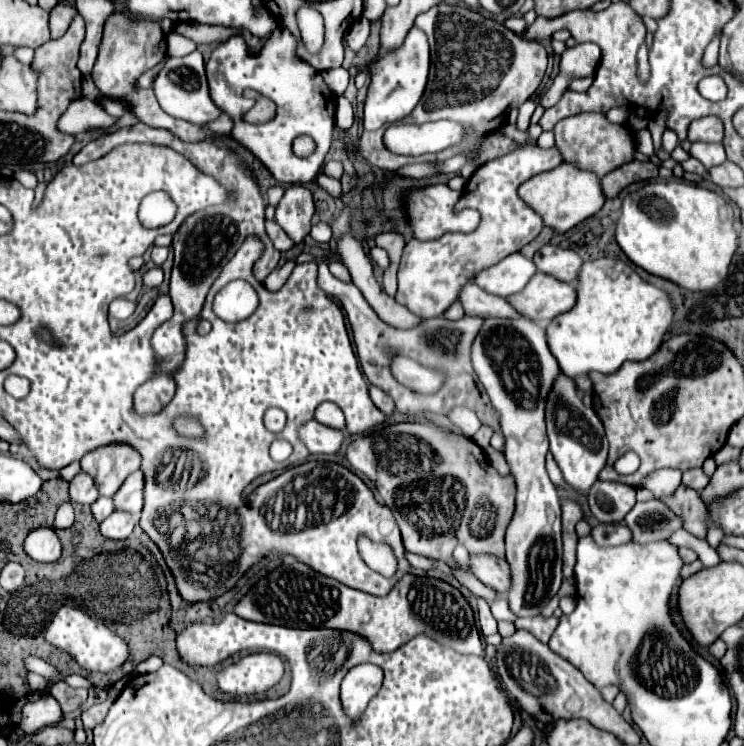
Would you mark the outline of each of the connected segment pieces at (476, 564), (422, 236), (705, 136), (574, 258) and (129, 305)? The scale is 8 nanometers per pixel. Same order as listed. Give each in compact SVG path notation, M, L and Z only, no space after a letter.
M472 554L470 570L478 580L492 586L498 594L506 594L510 588L508 562L504 558L494 558L490 554Z
M446 184L428 186L416 190L408 196L408 216L414 228L414 238L418 240L434 240L446 232L468 232L478 226L478 214L474 210L456 210L460 200L460 192L450 190Z
M706 116L700 120L694 120L688 129L687 139L694 143L720 143L724 138L724 124L716 116Z
M546 244L534 256L534 264L540 272L550 274L562 282L576 282L582 268L582 258L574 250L562 250L560 246Z
M116 298L110 304L110 316L116 318L116 320L126 320L134 310L136 310L136 304L126 300L126 298Z

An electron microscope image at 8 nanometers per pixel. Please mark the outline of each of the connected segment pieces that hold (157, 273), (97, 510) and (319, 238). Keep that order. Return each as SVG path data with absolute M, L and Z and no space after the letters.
M152 268L144 274L144 286L148 288L156 288L162 284L162 270L160 268Z
M98 498L94 504L92 504L92 514L98 522L102 522L106 516L110 516L114 512L114 502L112 498Z
M318 222L318 224L314 224L312 230L310 230L310 236L312 236L312 240L316 240L316 242L330 242L330 238L332 238L330 224L328 224L328 222Z

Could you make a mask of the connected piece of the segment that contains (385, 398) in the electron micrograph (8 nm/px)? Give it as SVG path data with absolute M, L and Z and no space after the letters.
M370 384L370 398L376 404L376 408L382 410L384 414L392 414L394 412L394 400L388 394L384 394L380 388L372 386L372 384Z

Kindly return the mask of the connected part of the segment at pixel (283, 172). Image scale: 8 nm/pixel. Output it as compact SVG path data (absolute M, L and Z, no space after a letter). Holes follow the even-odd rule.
M278 26L258 54L248 50L244 38L228 38L212 52L210 60L206 62L206 76L214 104L234 118L232 136L256 158L260 158L278 182L306 184L318 176L324 164L324 156L330 148L336 94L332 94L332 90L324 84L320 72L296 58L296 40L286 28ZM246 88L256 90L264 98L276 102L278 110L272 120L262 124L250 124L244 120L246 110L250 110L256 102L254 98L244 96ZM300 134L308 134L316 142L316 152L308 158L298 158L292 152L292 140Z

